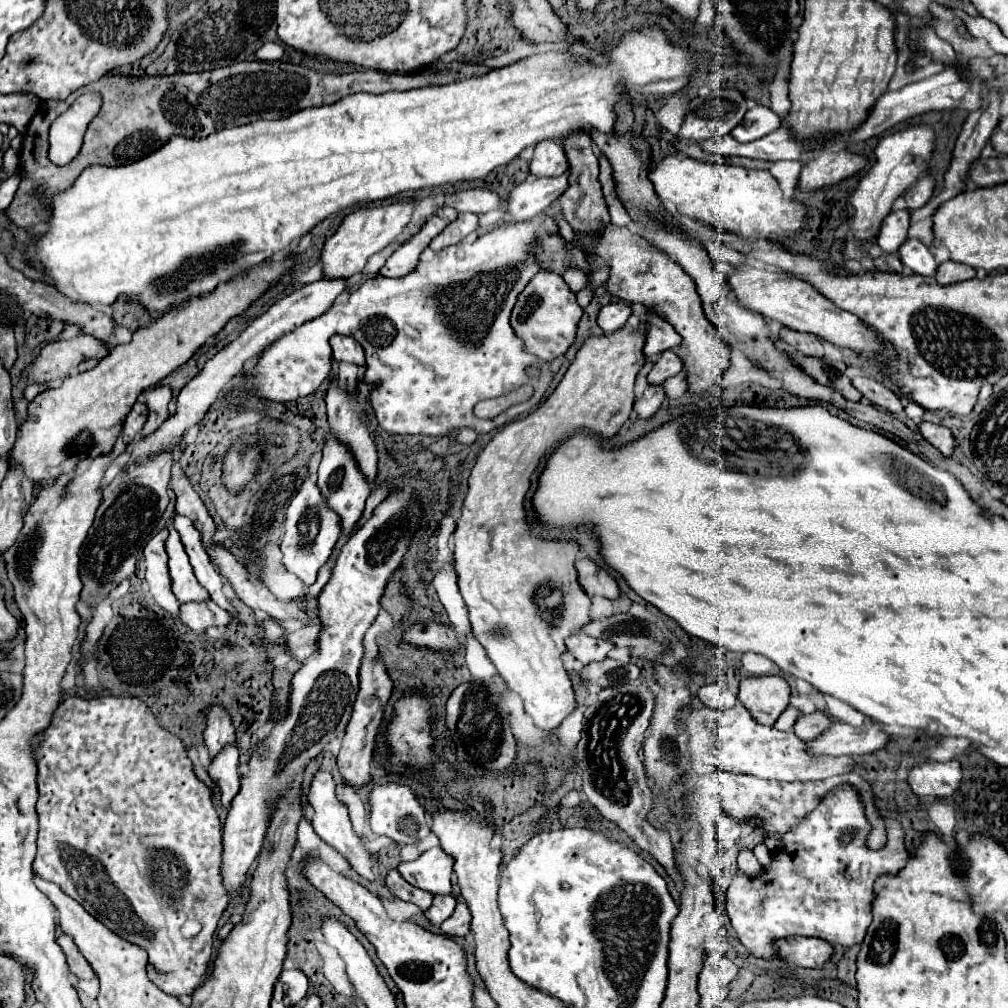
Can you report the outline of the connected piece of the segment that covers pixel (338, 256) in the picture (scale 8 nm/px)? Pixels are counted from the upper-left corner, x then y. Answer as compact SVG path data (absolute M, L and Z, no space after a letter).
M398 199L382 207L362 207L346 215L338 231L324 243L324 249L322 249L324 277L346 277L348 279L356 273L362 273L368 257L388 247L410 223L412 213L414 213L414 199Z

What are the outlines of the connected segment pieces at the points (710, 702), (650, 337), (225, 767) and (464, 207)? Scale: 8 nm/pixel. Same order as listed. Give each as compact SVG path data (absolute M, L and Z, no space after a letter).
M712 683L712 685L704 685L698 689L698 699L710 707L710 709L716 709L716 711L724 711L724 709L730 709L738 703L736 695L724 687L724 685L718 685L718 683Z
M646 307L646 313L648 313L648 319L644 323L648 323L648 327L646 327L646 343L642 349L646 357L658 355L666 349L680 345L682 339L678 337L674 327L670 323L666 323L666 319L662 315L658 315L652 307L650 309Z
M230 745L222 757L214 757L208 769L210 779L218 785L220 789L220 801L226 809L230 809L232 799L236 797L240 789L240 775L238 775L238 747Z
M470 189L470 191L460 191L454 193L446 199L448 207L454 207L458 211L468 211L468 213L486 213L492 209L498 209L504 203L504 199L500 199L496 193L488 191L488 189Z

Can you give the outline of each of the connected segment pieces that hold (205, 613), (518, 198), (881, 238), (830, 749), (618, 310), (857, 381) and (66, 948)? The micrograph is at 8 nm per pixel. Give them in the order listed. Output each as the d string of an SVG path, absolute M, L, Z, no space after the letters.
M206 601L206 605L182 605L180 619L186 627L190 627L196 633L204 633L208 627L228 627L232 617L214 605L214 601Z
M570 171L558 177L528 177L510 193L506 211L514 221L526 221L544 213L568 189Z
M902 209L902 211L892 211L884 219L884 225L882 225L880 235L876 239L876 243L880 245L880 249L884 253L896 253L898 247L908 239L910 215L912 213L908 209Z
M832 723L816 739L806 741L806 753L818 755L866 755L882 749L888 743L888 733L880 729L880 723L852 727L846 723Z
M626 301L610 303L610 305L600 309L598 325L600 325L600 329L604 333L614 333L614 331L618 331L628 321L630 315L632 315L632 309L630 309L630 305Z
M852 377L852 383L866 399L876 403L878 407L884 407L884 409L888 409L894 415L898 415L904 409L900 397L894 391L890 391L888 387L880 385L878 381L868 379L868 377Z
M60 935L58 937L58 945L62 947L62 951L66 953L68 957L68 965L70 965L70 971L78 977L78 979L94 979L96 973L92 971L90 963L82 957L82 953L78 951L78 947L74 945L74 941L68 937L68 935Z

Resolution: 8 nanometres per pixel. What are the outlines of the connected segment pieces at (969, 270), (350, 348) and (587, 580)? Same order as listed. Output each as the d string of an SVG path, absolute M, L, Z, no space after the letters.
M946 261L936 271L936 281L942 285L966 281L972 277L976 277L976 269L970 265L964 265L964 263L956 263L956 261Z
M334 335L330 339L330 345L332 345L336 361L348 361L348 363L364 365L364 349L352 337Z
M580 555L576 559L576 569L580 573L580 585L588 591L588 595L600 595L606 599L616 599L620 595L616 579L606 567L596 565L590 557Z

